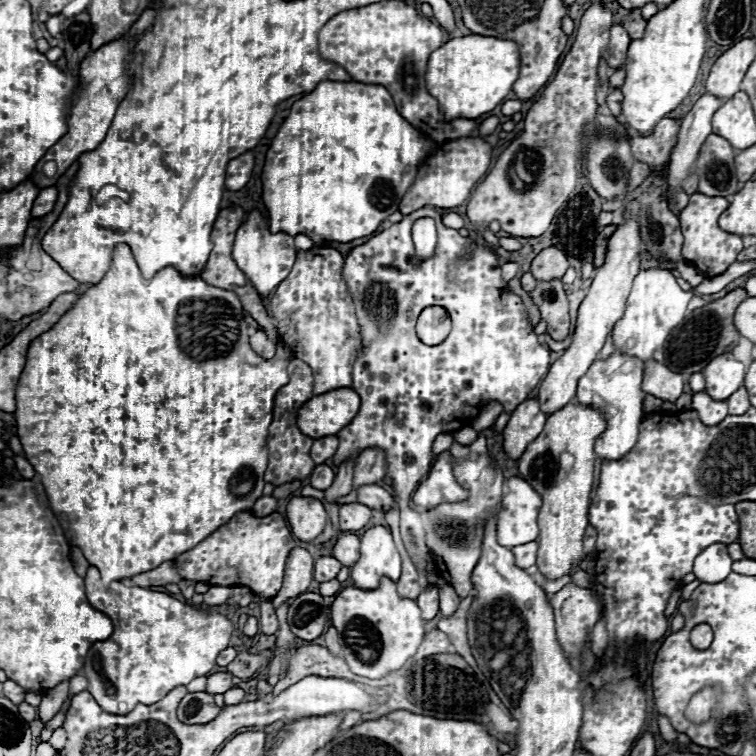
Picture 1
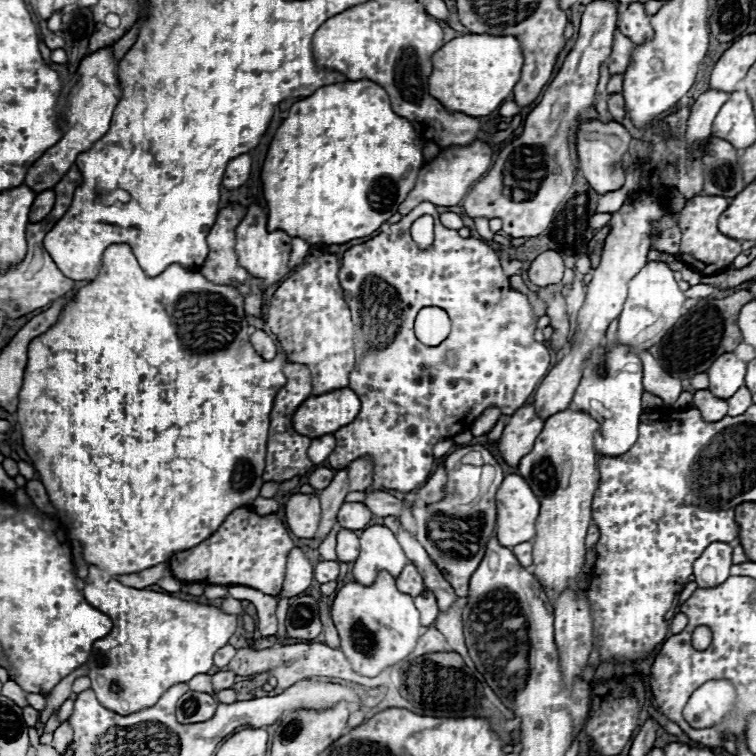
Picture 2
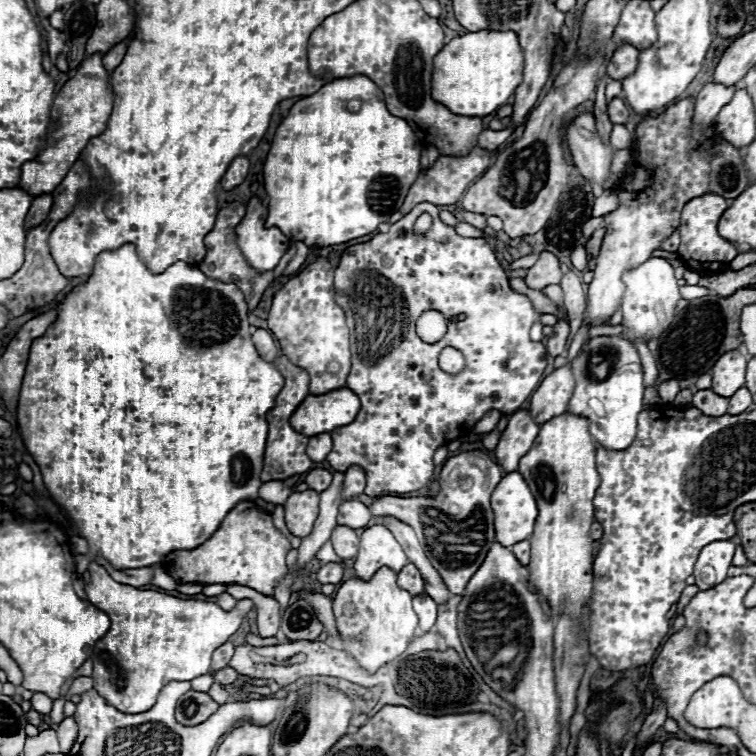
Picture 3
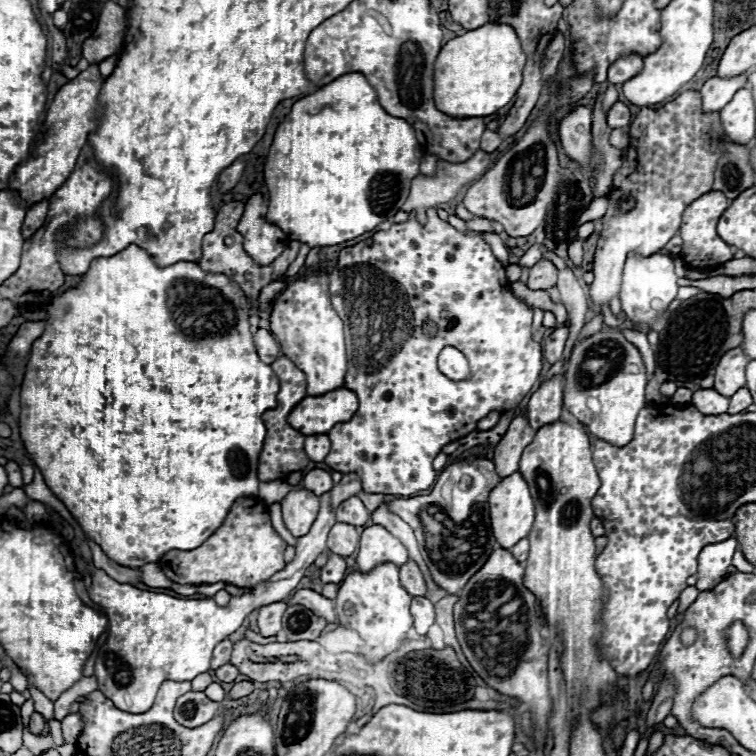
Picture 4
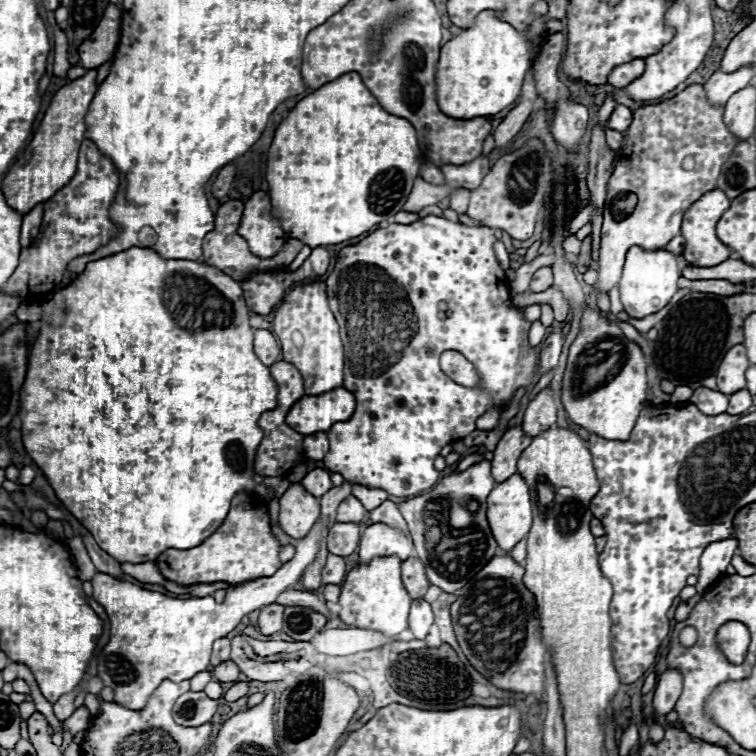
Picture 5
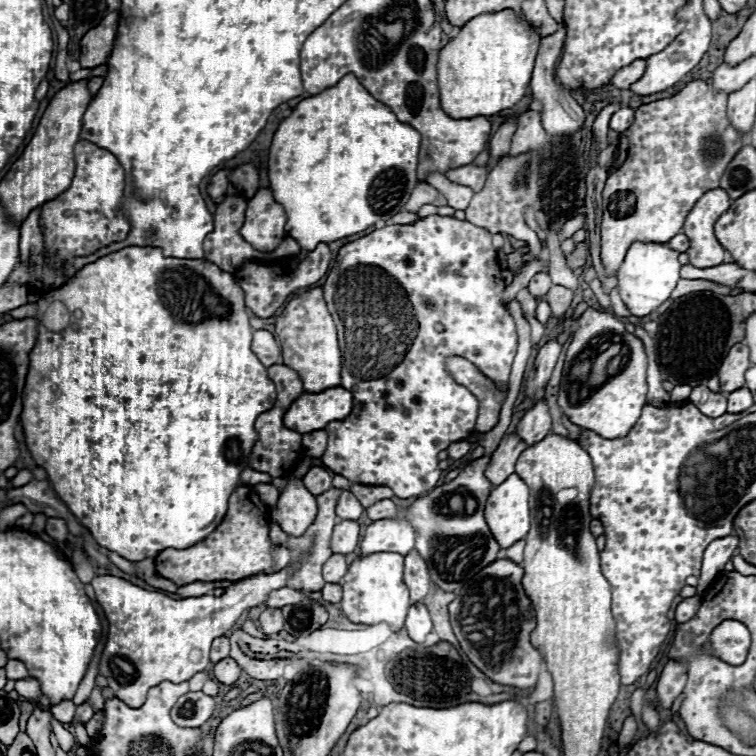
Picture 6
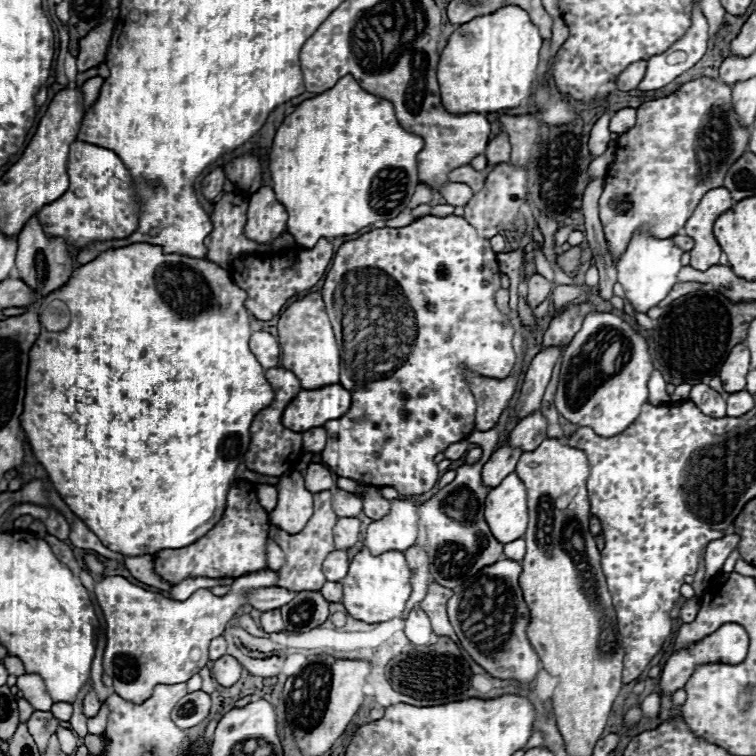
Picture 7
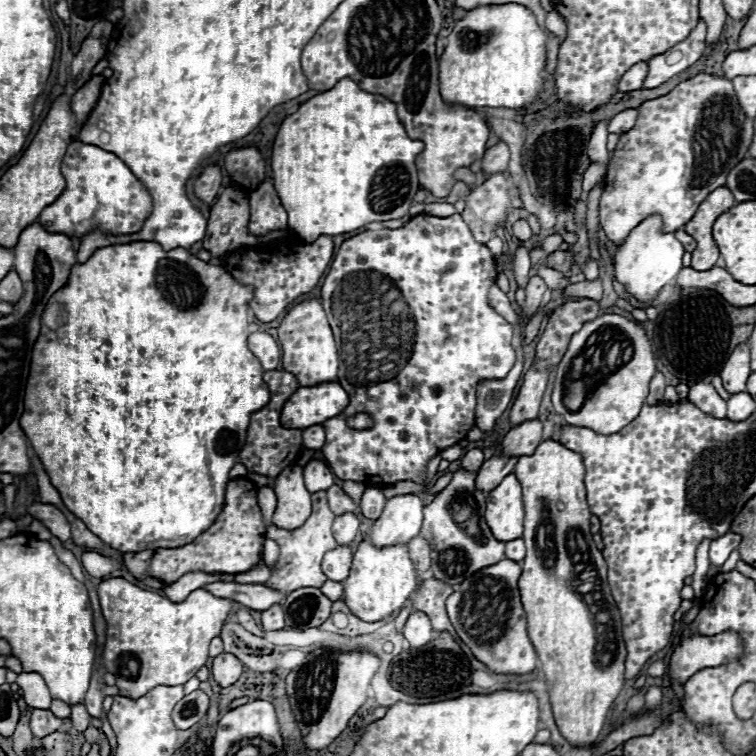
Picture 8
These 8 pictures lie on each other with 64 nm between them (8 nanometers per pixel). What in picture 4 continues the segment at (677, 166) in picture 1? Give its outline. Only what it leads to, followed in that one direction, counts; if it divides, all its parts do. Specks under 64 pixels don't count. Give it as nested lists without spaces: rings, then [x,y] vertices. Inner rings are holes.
[[[740,74],[740,76],[734,76],[734,78],[720,78],[720,76],[710,78],[700,90],[702,110],[706,110],[706,112],[722,110],[722,106],[726,106],[726,102],[730,102],[730,98],[740,88],[744,88],[746,80],[748,80],[748,74]]]

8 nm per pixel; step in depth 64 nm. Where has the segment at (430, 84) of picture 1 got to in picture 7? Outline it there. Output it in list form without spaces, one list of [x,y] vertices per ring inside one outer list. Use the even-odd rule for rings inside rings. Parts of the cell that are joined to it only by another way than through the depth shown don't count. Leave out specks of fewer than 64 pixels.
[[[504,6],[458,26],[448,38],[438,64],[442,104],[448,112],[498,112],[518,108],[532,96],[542,36],[520,6]]]

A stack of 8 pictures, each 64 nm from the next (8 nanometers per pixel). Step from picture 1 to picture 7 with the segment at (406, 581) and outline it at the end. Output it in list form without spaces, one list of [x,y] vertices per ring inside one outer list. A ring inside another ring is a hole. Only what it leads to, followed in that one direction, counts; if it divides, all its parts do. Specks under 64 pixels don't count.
[[[414,544],[406,550],[406,560],[408,560],[408,566],[412,570],[412,596],[406,604],[406,610],[402,614],[402,620],[406,618],[406,614],[426,596],[426,586],[428,586],[428,554],[422,546]]]

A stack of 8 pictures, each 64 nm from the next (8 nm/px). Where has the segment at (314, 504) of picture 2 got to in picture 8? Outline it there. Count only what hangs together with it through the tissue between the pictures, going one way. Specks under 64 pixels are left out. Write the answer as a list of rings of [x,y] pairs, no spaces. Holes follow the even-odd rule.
[[[290,466],[282,470],[274,480],[272,488],[278,496],[278,506],[272,522],[284,530],[300,528],[312,510],[310,492],[304,488],[302,482],[302,468]]]

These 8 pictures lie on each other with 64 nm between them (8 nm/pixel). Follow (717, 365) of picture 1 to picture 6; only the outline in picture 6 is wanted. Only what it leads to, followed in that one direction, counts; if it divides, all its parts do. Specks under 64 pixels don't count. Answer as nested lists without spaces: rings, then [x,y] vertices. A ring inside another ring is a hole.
[[[744,344],[732,346],[728,356],[724,358],[718,376],[720,376],[720,390],[730,394],[734,390],[744,388],[744,372],[750,368],[748,362],[748,348]]]

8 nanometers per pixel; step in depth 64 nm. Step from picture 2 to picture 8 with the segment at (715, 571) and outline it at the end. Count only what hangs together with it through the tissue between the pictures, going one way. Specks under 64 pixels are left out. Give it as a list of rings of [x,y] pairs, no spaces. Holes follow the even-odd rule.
[[[728,532],[728,534],[712,540],[712,544],[710,544],[710,562],[714,566],[722,566],[726,562],[726,558],[730,556],[730,552],[738,548],[740,540],[742,538],[738,534],[734,534],[734,532]]]

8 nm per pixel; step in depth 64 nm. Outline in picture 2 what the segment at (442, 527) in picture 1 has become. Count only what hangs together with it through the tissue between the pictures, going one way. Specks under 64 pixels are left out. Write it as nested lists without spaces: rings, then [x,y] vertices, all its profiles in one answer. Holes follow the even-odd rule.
[[[466,446],[460,450],[454,450],[444,460],[448,482],[446,482],[446,494],[440,502],[416,506],[408,502],[400,502],[396,496],[388,492],[366,492],[364,504],[370,508],[374,516],[400,516],[402,508],[406,506],[416,522],[416,538],[426,548],[428,556],[436,562],[436,566],[442,570],[444,578],[452,584],[456,596],[468,594],[468,582],[478,564],[484,558],[488,540],[494,536],[494,524],[496,524],[496,504],[494,504],[494,492],[498,490],[504,474],[500,464],[494,460],[494,456],[484,446]],[[478,452],[480,464],[470,464],[468,454]]]

